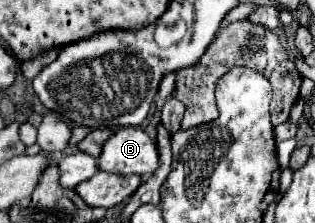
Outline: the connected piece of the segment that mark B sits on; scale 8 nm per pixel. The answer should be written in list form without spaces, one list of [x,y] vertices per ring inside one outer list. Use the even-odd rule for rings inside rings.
[[[139,127],[119,129],[103,145],[99,169],[117,175],[153,175],[159,169],[157,143]]]

